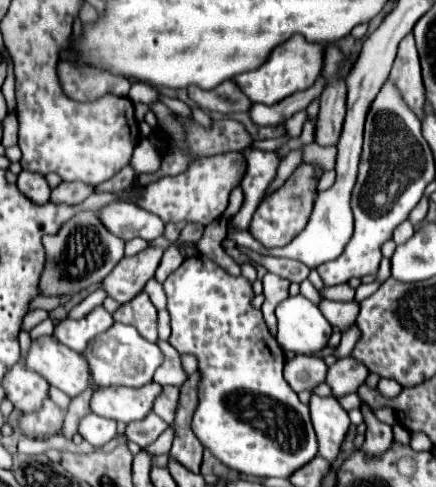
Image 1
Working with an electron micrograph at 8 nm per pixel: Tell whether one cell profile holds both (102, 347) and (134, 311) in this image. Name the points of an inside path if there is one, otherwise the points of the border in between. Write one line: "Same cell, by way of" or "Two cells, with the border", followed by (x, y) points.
Two cells, with the border (115, 322), (134, 326), (145, 340), (157, 343)

